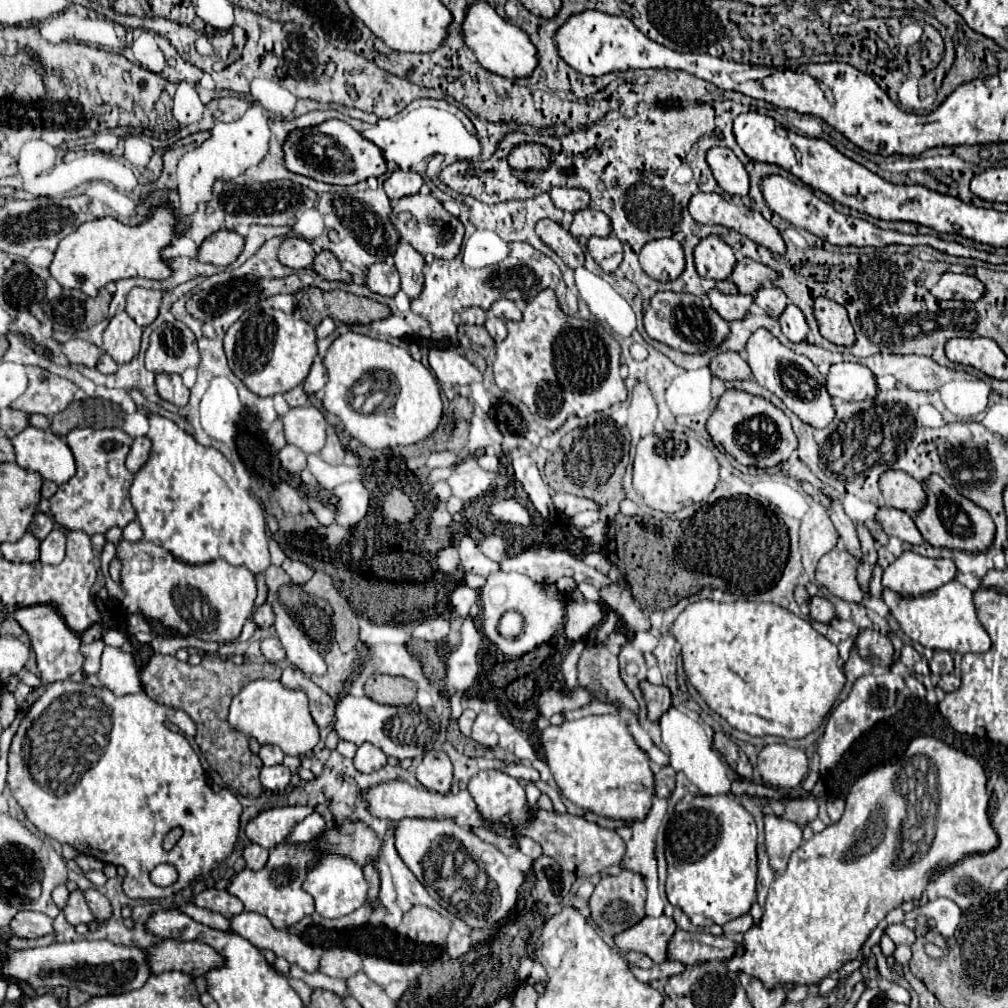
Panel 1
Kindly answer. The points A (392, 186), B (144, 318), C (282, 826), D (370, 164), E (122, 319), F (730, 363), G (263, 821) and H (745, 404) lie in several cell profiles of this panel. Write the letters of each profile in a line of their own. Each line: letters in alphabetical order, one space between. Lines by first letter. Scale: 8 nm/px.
A
B
C G
D
E
F
H

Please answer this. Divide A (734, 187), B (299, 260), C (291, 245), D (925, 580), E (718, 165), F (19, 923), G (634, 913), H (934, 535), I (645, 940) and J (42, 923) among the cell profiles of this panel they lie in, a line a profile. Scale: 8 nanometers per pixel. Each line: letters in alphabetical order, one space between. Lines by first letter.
A E
B C
D
F J
G
H
I

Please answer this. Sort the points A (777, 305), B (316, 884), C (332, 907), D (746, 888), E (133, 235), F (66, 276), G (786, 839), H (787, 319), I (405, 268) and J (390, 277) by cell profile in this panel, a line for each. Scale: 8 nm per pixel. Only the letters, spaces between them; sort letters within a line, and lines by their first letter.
A
B C
D
E F
G
H
I
J

